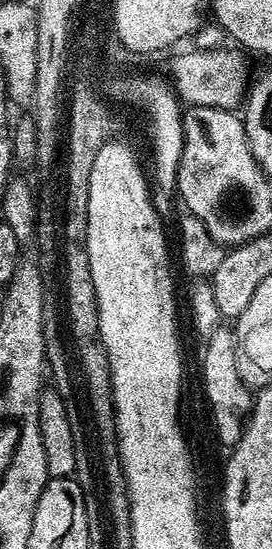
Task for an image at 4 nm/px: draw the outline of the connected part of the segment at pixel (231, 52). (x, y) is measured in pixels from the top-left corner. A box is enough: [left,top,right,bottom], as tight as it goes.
[167,46,251,109]

